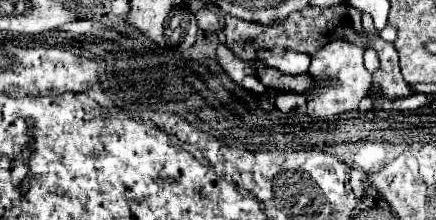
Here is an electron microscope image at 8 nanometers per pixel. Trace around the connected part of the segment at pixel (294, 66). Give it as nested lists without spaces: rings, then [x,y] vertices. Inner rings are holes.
[[[283,51],[283,53],[261,53],[261,59],[267,61],[267,65],[281,69],[283,73],[289,75],[297,75],[297,73],[305,73],[309,69],[311,57],[307,57],[305,53],[293,53],[293,51]]]

